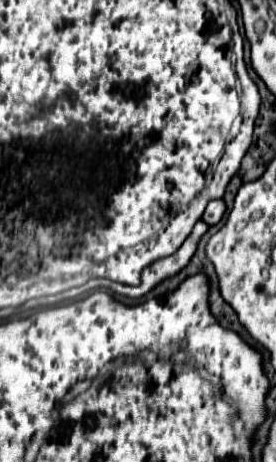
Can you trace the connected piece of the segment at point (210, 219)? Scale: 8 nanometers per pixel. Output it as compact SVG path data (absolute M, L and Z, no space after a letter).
M210 200L208 206L206 206L206 210L204 210L204 214L202 214L202 220L204 220L208 226L214 226L214 224L220 222L224 210L226 210L226 206L224 206L222 200Z

